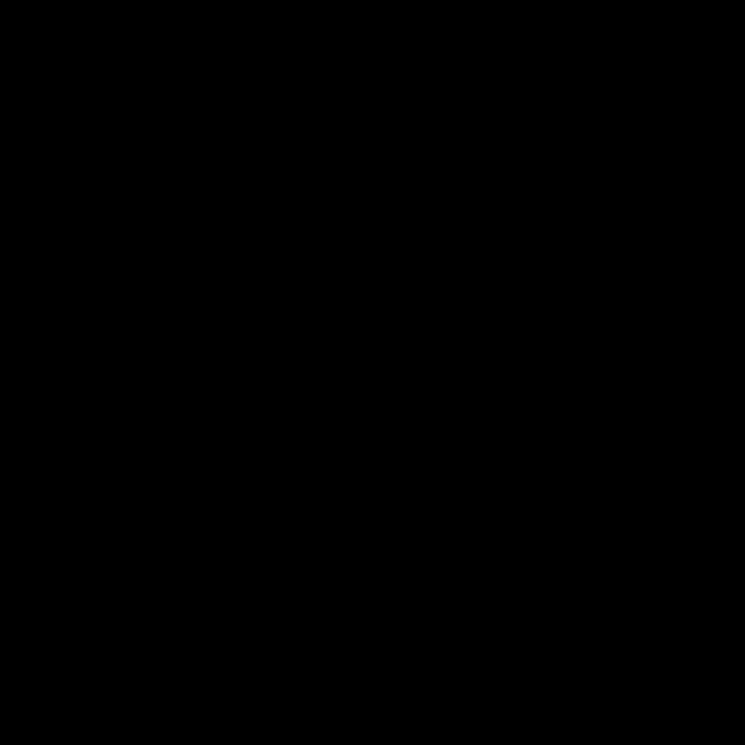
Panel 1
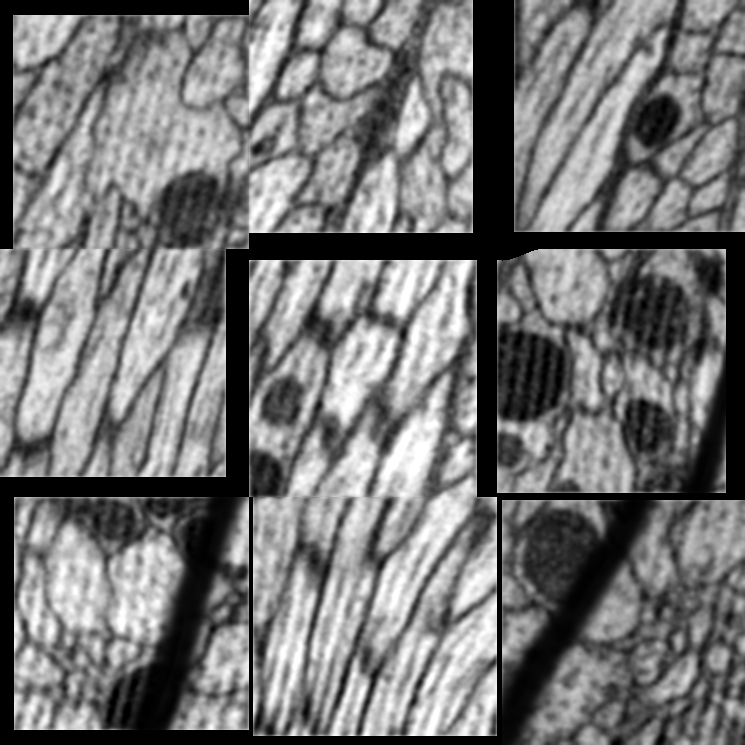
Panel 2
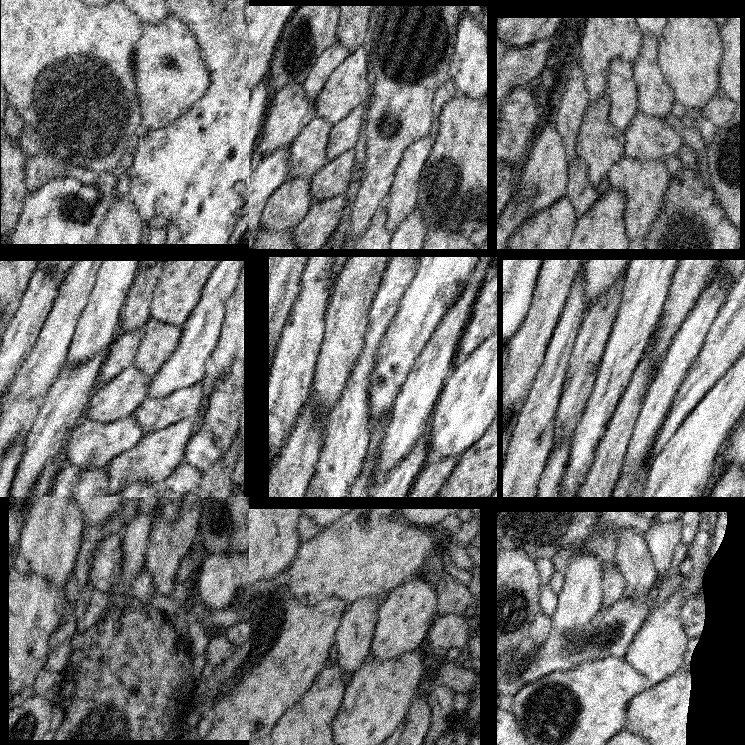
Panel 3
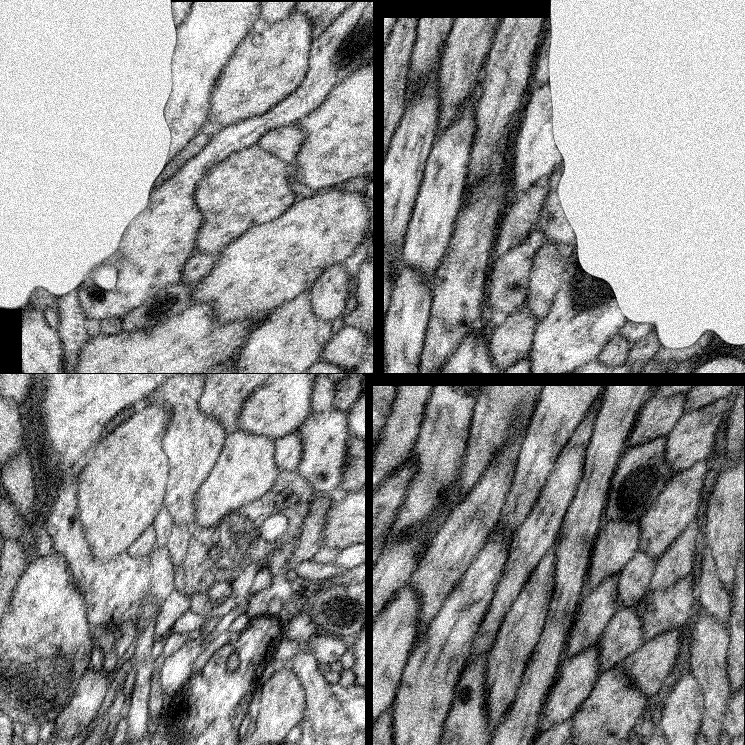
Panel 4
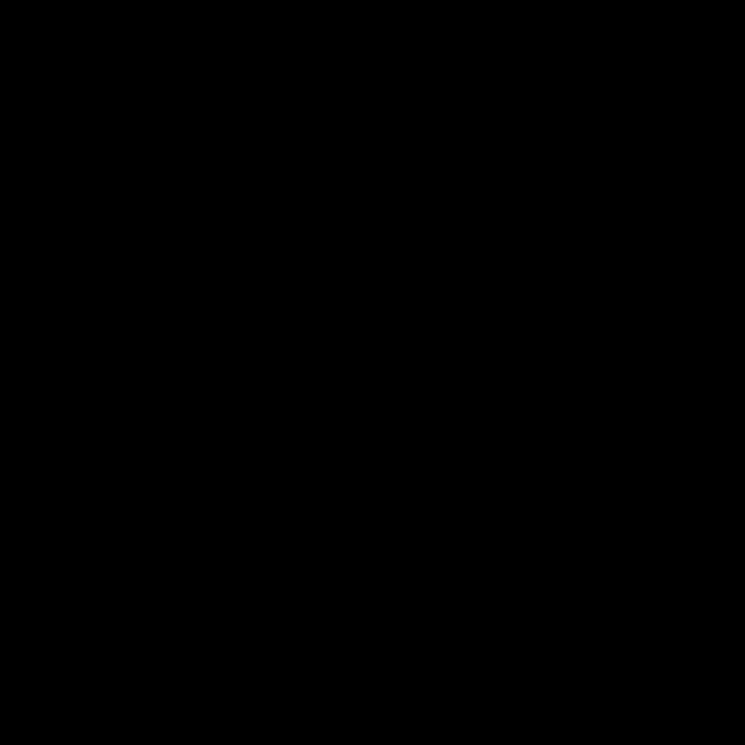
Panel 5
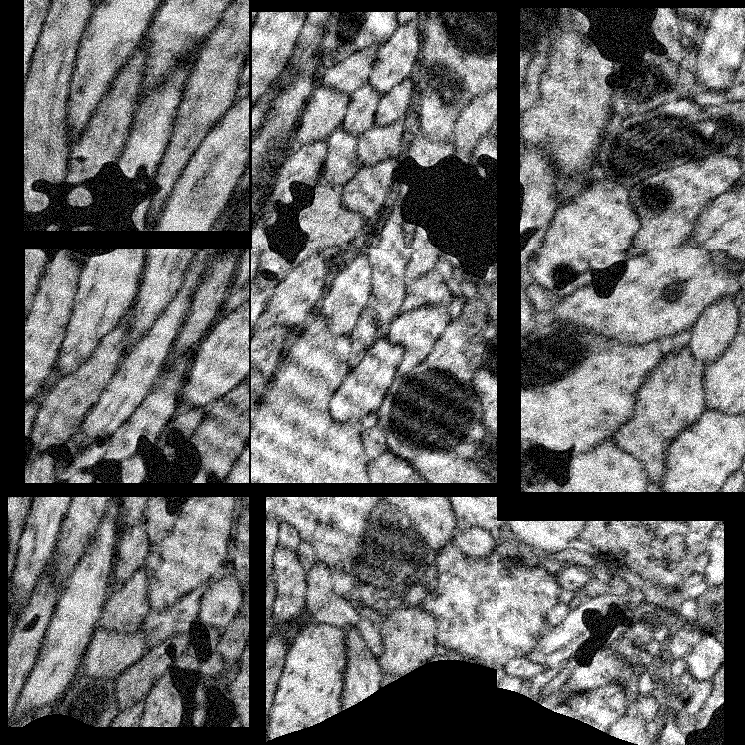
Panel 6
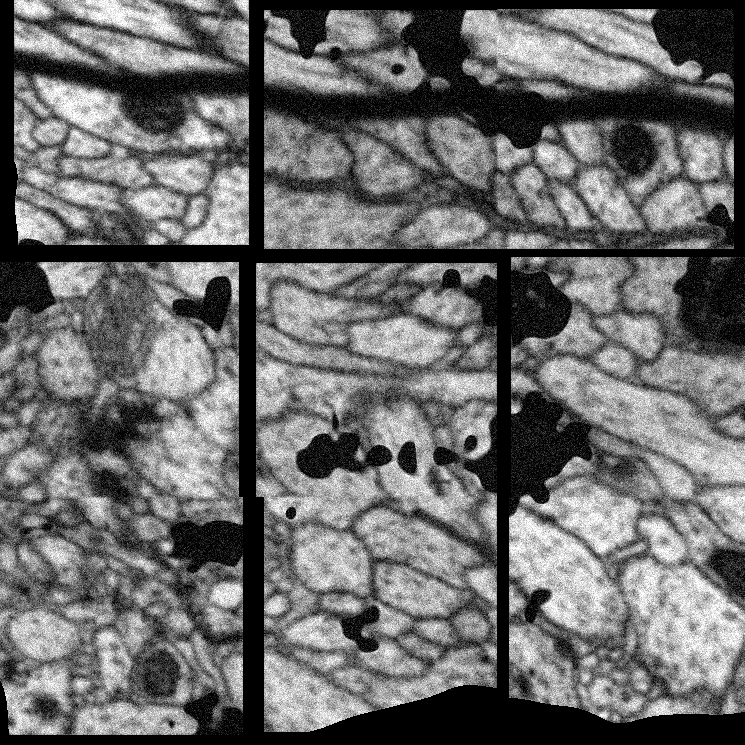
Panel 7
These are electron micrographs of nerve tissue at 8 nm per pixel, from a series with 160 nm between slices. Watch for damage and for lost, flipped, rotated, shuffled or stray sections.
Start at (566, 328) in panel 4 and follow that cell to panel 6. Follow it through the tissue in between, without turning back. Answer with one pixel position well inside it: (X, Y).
(200, 542)

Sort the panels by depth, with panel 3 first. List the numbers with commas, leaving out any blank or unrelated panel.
3, 2, 6, 7, 4

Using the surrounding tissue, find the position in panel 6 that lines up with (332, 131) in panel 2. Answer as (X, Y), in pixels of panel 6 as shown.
(316, 250)

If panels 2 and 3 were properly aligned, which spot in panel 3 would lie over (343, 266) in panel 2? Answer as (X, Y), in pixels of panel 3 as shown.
(302, 428)

